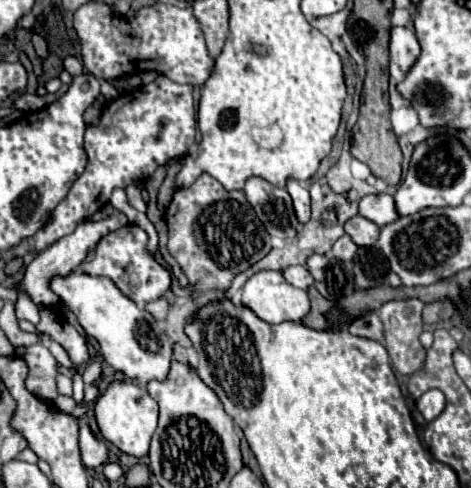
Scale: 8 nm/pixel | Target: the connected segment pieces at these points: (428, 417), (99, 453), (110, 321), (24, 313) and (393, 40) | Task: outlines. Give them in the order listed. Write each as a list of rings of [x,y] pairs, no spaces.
[[[432,390],[432,392],[424,392],[418,400],[416,400],[416,408],[420,410],[420,414],[424,416],[426,422],[432,422],[442,410],[444,410],[446,398],[440,390]]]
[[[88,424],[80,426],[80,452],[82,452],[82,462],[86,468],[102,466],[108,458],[106,444],[92,434]]]
[[[72,272],[68,276],[52,276],[48,286],[60,302],[76,314],[86,334],[98,340],[100,352],[112,368],[142,384],[166,378],[172,360],[172,340],[164,332],[160,334],[160,326],[154,316],[140,310],[126,294],[120,294],[110,278]]]
[[[20,294],[18,302],[16,302],[16,316],[30,320],[32,324],[38,324],[40,322],[40,308],[26,294]]]
[[[394,26],[390,32],[390,60],[396,62],[402,72],[408,72],[418,56],[420,56],[420,44],[412,28]]]

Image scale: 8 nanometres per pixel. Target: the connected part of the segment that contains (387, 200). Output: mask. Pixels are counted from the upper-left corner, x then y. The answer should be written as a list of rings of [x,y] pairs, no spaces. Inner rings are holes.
[[[370,194],[364,196],[358,202],[358,214],[368,218],[370,222],[384,226],[388,222],[394,222],[398,216],[396,206],[394,206],[394,198],[390,194]]]

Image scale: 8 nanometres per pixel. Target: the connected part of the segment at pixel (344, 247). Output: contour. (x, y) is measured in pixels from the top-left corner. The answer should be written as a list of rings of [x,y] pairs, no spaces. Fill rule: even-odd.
[[[342,236],[334,242],[332,246],[332,254],[338,258],[338,260],[344,260],[344,262],[350,262],[356,254],[356,244],[350,240],[350,236]]]

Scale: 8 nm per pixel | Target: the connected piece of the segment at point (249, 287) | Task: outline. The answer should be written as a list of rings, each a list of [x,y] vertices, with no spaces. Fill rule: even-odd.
[[[262,270],[256,272],[254,276],[250,276],[242,288],[242,304],[246,308],[250,308],[260,320],[268,322],[268,324],[282,324],[282,322],[300,322],[308,310],[310,310],[310,302],[308,302],[308,294],[300,288],[290,286],[280,272],[276,270]]]

